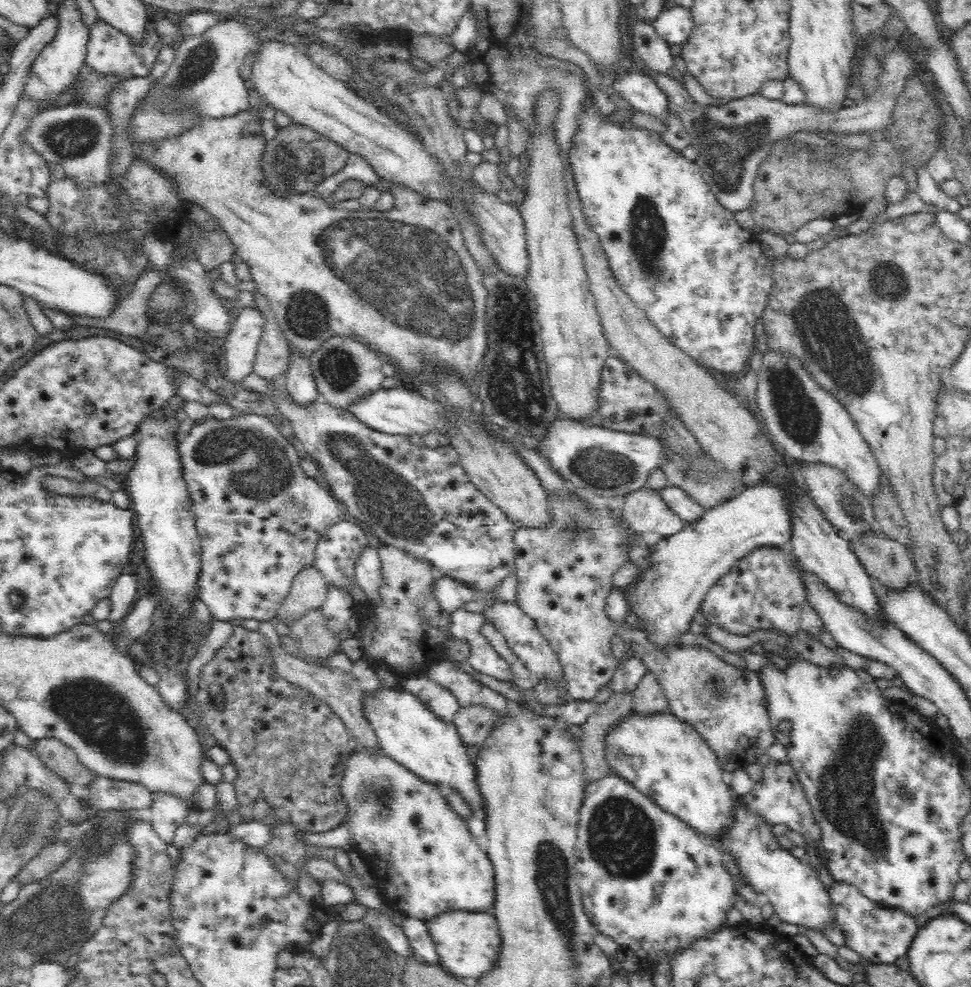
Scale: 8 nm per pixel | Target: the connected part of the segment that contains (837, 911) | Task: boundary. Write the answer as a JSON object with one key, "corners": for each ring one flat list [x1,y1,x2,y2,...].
{"corners":[[836,882,827,893,831,902,832,923,842,931,844,945,856,952,858,958,866,958,872,964,892,964,898,957,907,955,914,933,919,929,915,916,898,907,870,900,848,882]]}

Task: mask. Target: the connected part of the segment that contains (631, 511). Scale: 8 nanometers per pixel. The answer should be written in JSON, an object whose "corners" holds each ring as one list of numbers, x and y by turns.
{"corners":[[648,484,625,494,622,517,634,530,654,537,669,537,686,525,676,511,668,506,662,491]]}

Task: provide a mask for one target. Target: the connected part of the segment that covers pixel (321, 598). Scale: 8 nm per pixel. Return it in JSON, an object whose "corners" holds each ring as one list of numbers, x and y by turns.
{"corners":[[314,563,303,566,294,575,290,596,284,600,278,620,286,622,291,617,302,616,302,613,311,608,324,607,329,594,328,587,324,573]]}

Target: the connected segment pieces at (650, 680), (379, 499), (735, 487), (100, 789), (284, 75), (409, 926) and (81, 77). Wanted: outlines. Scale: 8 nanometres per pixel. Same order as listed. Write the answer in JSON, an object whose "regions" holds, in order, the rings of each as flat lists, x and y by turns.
{"regions":[[[647,670,634,688,634,709,644,713,662,712,666,710,666,705,660,681,652,671]],[[280,376,264,377,264,382,266,382,267,394,270,396,273,406,293,428,293,434,302,442,305,450,310,454,310,456,316,460,316,465,321,468,328,481,328,484,333,491,334,496,338,498,341,502,344,502,346,508,348,508,350,516,353,519,358,518,364,523,368,524,371,528,371,535,377,543,382,545,392,545,395,547,400,547,414,553,414,555,419,557,424,557,432,563,436,570,440,572,441,575,450,575,454,578,458,578,462,581,470,583,482,589,482,592,490,592,494,588,500,585,501,581,510,574,515,566,515,550,513,547,513,534,517,529,518,524,512,519,510,515,500,507,500,505,494,503,486,493,480,492,477,489,474,481,467,476,467,473,460,465,458,461,458,455,454,450,454,447,446,447,446,444,438,444,438,447,431,448,430,444,412,444,408,439,407,435,397,435,387,432,380,432,358,422,356,418,346,412,346,409,333,406,330,402,326,401,326,398,322,394,318,394,314,400,308,402,308,404,303,404,298,400,294,399,294,396,285,389,283,378]],[[660,442,659,444,659,463,658,469,664,474,666,482,664,488,680,487,685,490,700,506,711,509,717,507,718,504,724,504,728,500,736,498,742,492,746,492,749,484,744,478,735,476,730,468,727,468,721,460,716,459,714,455,698,448,696,452,688,451,683,448,681,451,676,451,670,443]],[[94,776,86,786,86,798,81,798,84,811,116,809,144,809,149,808,151,790,144,783,111,779,107,776]],[[276,40,261,41,254,51,254,60,250,64,250,82,255,94,262,96,264,102,276,110,281,110,292,122,300,123,314,129,330,142,337,143,351,154,360,155,380,175,387,185,399,184,416,194,425,196,428,200,445,204,451,208,459,208,467,220,473,222,475,233,484,247,499,267,510,275,524,277,527,271,528,257,524,236,523,220,519,210,511,202,502,202,496,194,484,190,473,178,454,175,444,167,444,161,434,156,430,149,416,133,408,131,408,127,391,119,386,108,379,102,361,96,359,93,347,87,316,68,298,43,282,44]],[[406,914,404,933,408,937,414,956,434,966,442,965,442,958,438,955,432,937,428,934,425,919]],[[84,61,80,69,69,82,66,90,60,94,60,104,74,104,76,107,97,108,103,112,105,116,112,114,112,94,124,86,124,82,128,82,131,78,144,78,130,76,129,73,100,72]]]}

